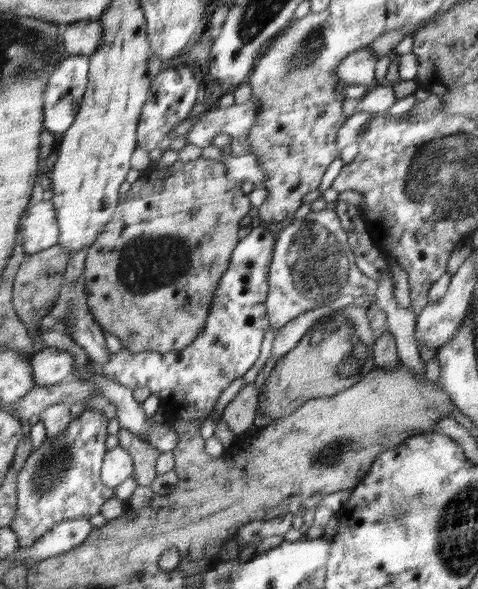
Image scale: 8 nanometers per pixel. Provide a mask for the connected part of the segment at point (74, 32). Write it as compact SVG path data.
M98 19L81 20L61 27L67 56L94 54L101 48L102 24Z

